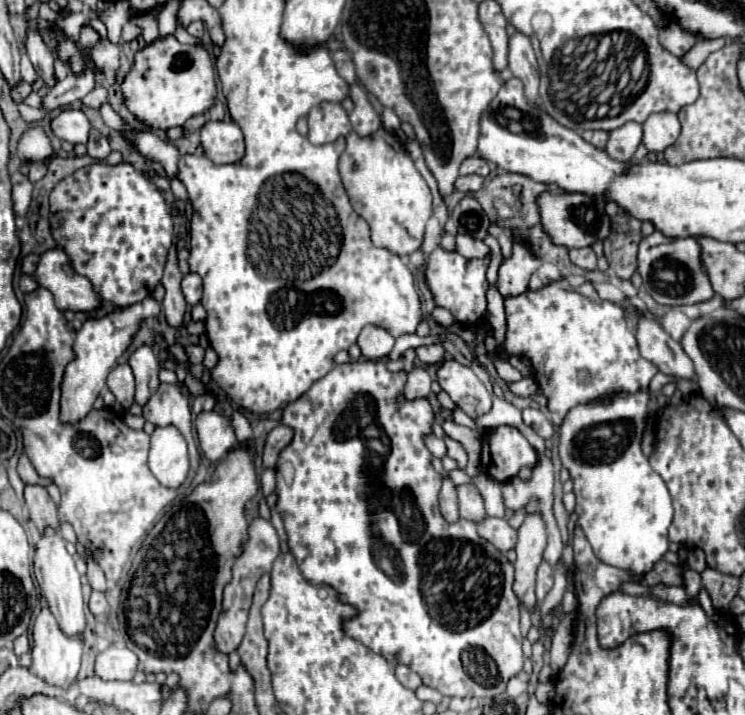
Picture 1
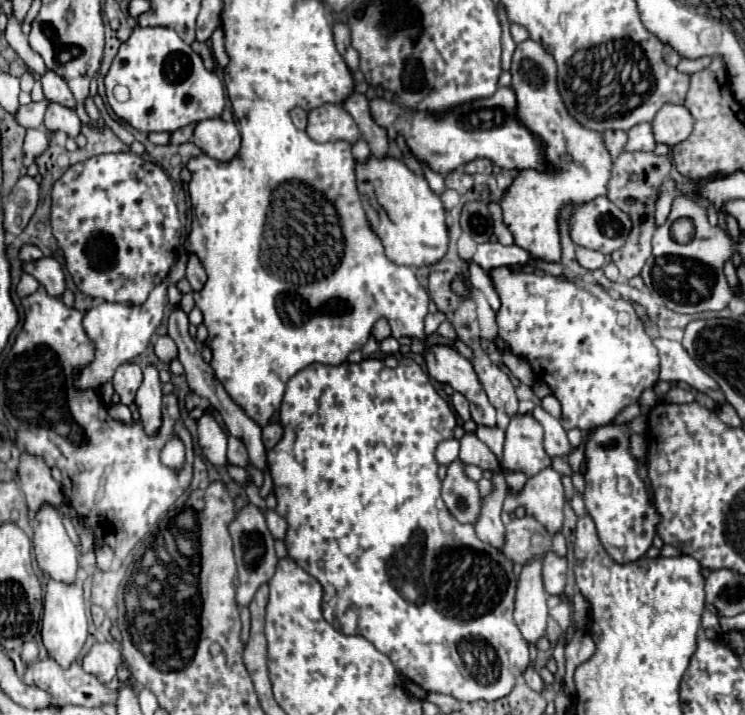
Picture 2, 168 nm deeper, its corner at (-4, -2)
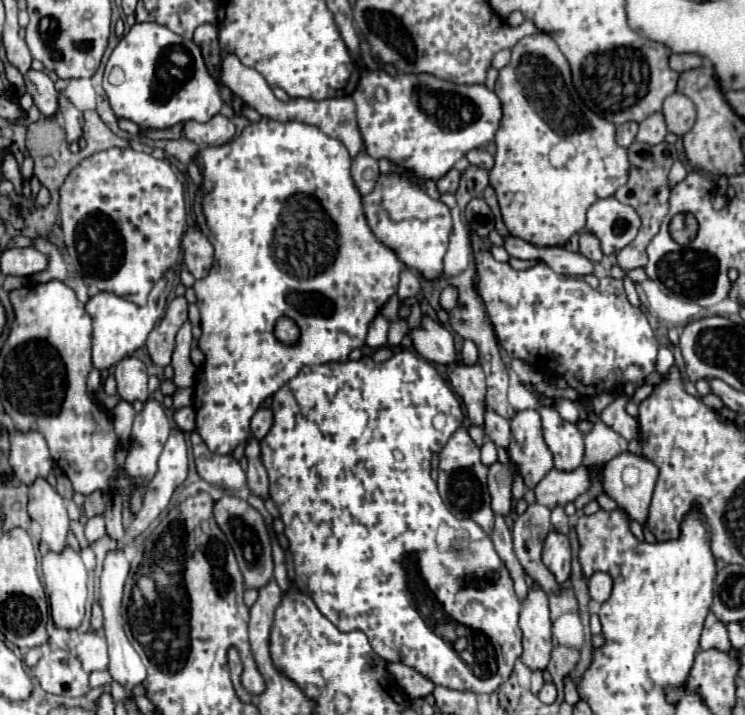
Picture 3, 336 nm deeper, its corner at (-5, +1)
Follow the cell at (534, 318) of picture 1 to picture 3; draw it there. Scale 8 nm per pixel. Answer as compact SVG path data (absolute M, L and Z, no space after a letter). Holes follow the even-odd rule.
M480 250L476 252L476 294L480 296L484 308L486 308L486 316L502 344L502 348L506 350L506 354L510 358L520 358L524 362L528 362L530 366L534 366L538 372L548 374L548 376L562 376L572 388L576 388L580 392L582 398L590 398L596 396L604 390L614 390L614 388L622 388L626 382L632 384L642 384L648 374L654 372L654 362L656 362L656 352L658 352L658 342L654 338L654 332L648 324L648 318L642 314L640 308L634 308L628 298L623 286L623 281L612 277L597 278L594 275L586 276L565 276L564 274L556 274L550 266L546 266L546 262L538 262L532 268L526 270L514 270L508 262L498 262L492 258L492 254L488 250Z

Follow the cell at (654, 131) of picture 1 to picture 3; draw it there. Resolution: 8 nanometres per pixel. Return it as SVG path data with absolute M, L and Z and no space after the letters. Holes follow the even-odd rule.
M678 92L670 94L670 98L666 98L662 114L666 118L668 130L676 136L684 136L696 122L696 110L694 110L692 100Z

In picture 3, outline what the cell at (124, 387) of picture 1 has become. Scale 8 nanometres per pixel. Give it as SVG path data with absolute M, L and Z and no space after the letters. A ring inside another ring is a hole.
M128 356L122 358L122 362L116 364L114 370L114 378L118 384L118 396L126 402L134 402L134 400L148 400L148 374L146 374L146 366L142 360Z

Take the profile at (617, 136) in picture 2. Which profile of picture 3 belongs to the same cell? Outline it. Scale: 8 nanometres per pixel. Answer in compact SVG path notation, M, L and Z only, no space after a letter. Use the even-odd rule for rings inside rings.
M626 122L622 126L618 126L618 132L616 132L616 142L624 148L628 148L634 138L636 138L636 132L638 132L638 124L636 122Z

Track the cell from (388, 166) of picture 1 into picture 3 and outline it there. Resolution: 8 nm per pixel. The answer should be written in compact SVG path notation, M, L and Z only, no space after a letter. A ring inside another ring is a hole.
M388 174L380 176L376 188L364 196L364 212L376 238L394 248L406 266L418 270L426 280L440 278L442 258L452 232L452 216L444 202L432 200L418 182L398 174Z

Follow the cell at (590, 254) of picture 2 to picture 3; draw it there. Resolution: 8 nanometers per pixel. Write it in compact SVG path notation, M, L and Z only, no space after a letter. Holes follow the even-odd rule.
M588 230L580 232L580 252L590 258L592 262L600 262L602 260L602 250L600 250L600 242L594 234L590 234Z

